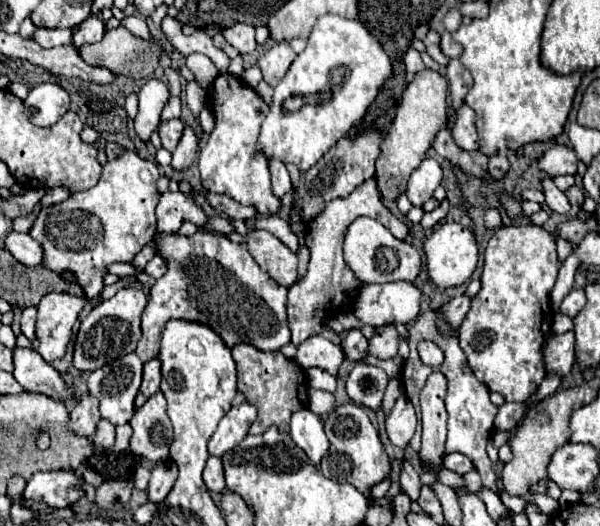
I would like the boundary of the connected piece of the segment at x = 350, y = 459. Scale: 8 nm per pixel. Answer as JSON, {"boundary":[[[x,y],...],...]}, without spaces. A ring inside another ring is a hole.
{"boundary":[[[353,402],[337,406],[325,422],[325,434],[327,434],[331,446],[329,446],[327,454],[321,458],[319,466],[327,478],[331,478],[335,482],[349,482],[359,492],[369,496],[371,486],[389,476],[389,458],[385,454],[385,448],[381,444],[377,430],[373,428],[369,416],[363,412],[361,406],[357,406]]]}

